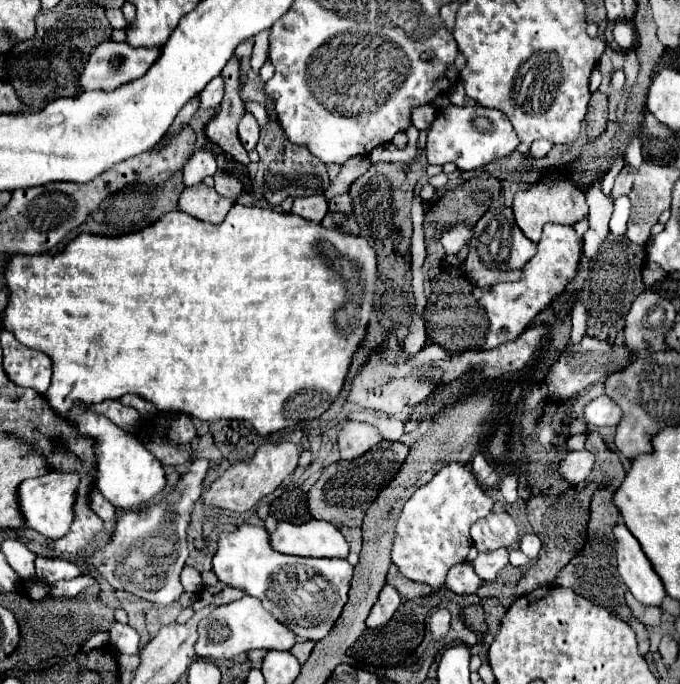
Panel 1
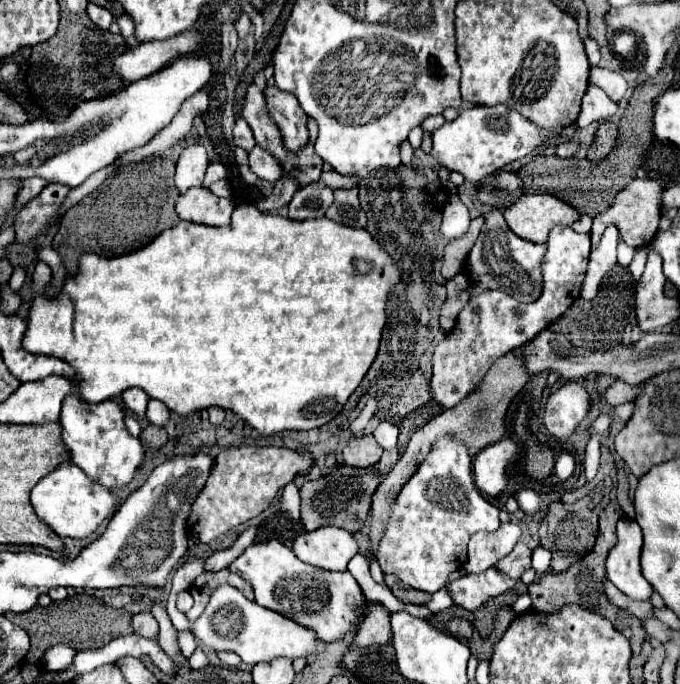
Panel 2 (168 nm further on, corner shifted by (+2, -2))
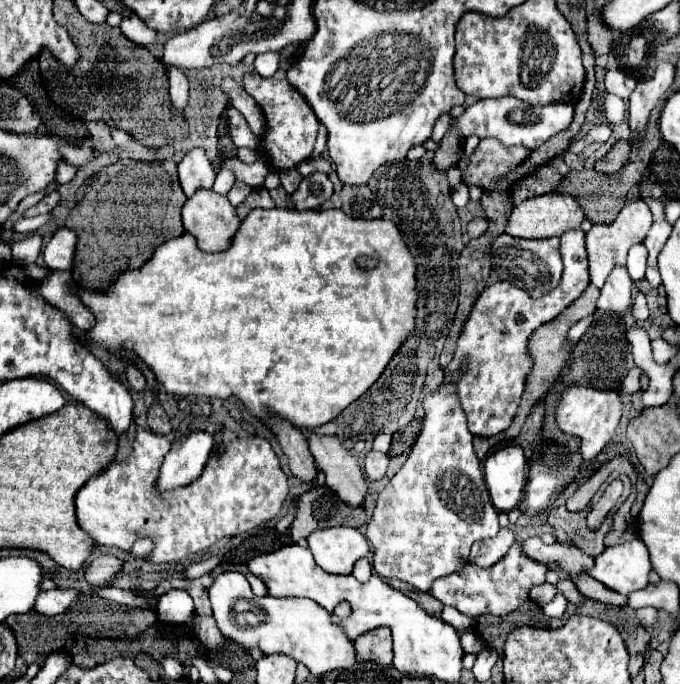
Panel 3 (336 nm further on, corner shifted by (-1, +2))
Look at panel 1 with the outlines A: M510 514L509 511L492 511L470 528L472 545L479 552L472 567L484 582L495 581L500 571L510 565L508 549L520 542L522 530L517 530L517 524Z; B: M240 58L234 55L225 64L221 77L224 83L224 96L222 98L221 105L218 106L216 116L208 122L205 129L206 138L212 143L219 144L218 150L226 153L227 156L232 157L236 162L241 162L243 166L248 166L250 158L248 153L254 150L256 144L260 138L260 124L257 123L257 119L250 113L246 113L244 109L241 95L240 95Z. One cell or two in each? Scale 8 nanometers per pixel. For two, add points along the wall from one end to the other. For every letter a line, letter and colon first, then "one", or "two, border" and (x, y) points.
A: two, border (508, 548), (501, 547), (493, 551), (479, 553)
B: two, border (245, 112), (238, 120), (236, 129), (238, 139), (247, 153)

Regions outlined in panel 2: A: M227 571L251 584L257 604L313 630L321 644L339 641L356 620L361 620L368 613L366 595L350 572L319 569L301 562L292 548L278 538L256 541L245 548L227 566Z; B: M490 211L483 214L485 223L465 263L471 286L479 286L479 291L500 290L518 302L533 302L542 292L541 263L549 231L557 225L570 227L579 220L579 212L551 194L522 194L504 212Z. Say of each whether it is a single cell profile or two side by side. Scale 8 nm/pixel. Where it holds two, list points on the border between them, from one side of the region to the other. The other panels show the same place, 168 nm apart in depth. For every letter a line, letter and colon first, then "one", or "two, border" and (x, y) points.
A: one
B: two, border (503, 212), (503, 218), (508, 227), (520, 237), (536, 243), (545, 243)

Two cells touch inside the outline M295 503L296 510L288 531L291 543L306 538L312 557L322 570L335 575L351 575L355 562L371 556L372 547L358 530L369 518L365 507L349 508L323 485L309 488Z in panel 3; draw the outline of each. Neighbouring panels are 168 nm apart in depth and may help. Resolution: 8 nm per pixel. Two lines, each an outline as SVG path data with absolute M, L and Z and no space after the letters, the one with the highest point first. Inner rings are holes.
M311 487L297 498L296 510L289 526L291 543L308 539L316 530L333 526L347 526L359 529L368 521L365 507L349 508L340 501L328 487Z
M347 526L316 530L307 542L316 564L335 575L351 575L355 562L372 554L366 537L357 528Z

